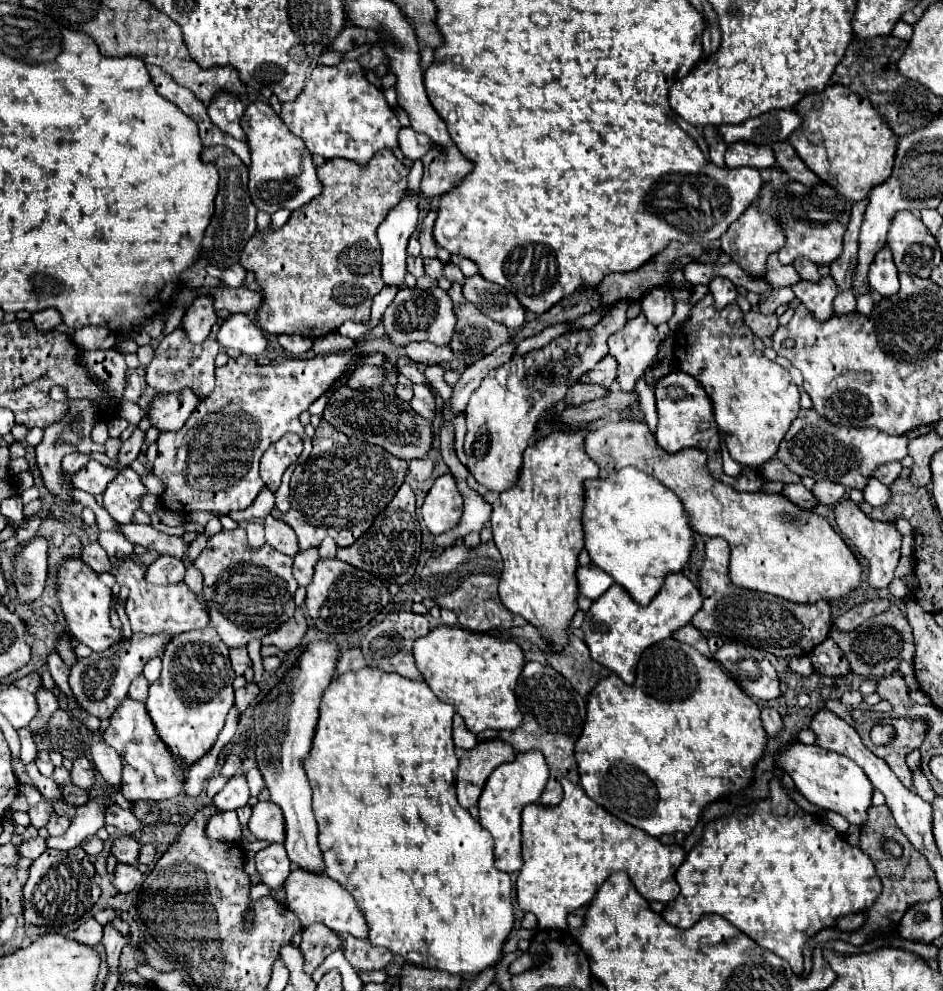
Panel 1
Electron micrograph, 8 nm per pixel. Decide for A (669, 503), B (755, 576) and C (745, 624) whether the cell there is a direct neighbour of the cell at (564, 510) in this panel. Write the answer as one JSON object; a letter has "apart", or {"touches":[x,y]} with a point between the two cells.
{"A":{"touches":[582,507]},"B":{"touches":[589,454]},"C":"apart"}

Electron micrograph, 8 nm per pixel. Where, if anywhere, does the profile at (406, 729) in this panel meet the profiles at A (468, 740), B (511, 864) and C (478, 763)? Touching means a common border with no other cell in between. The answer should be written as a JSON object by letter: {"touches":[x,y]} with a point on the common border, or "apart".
{"A":{"touches":[451,732]},"B":{"touches":[493,849]},"C":{"touches":[455,782]}}

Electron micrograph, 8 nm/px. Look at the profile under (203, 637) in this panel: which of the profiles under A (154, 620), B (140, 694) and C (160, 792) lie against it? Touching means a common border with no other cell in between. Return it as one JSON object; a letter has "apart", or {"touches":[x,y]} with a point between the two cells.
{"A":{"touches":[190,630]},"B":{"touches":[147,693]},"C":{"touches":[161,740]}}

